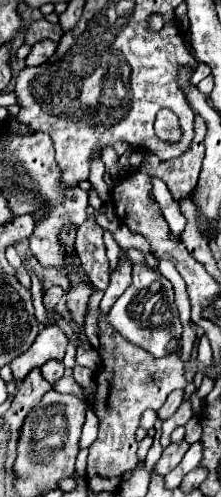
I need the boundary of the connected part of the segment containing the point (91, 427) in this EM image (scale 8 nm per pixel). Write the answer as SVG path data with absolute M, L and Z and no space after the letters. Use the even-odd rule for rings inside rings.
M94 413L88 415L86 423L84 423L84 431L82 431L82 441L80 441L80 447L90 447L94 443L98 435L98 417Z

